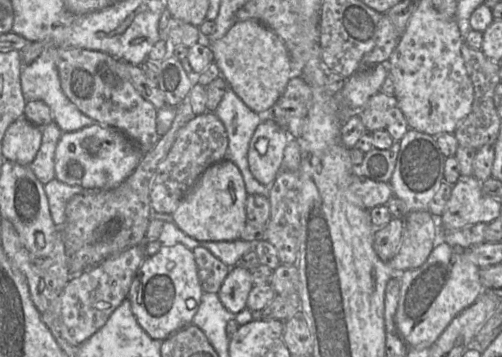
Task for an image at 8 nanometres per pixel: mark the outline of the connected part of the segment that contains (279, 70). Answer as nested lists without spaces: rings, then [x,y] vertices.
[[[235,21],[221,39],[209,42],[214,62],[228,85],[253,111],[265,116],[283,94],[293,76],[289,51],[281,38],[263,23]]]

